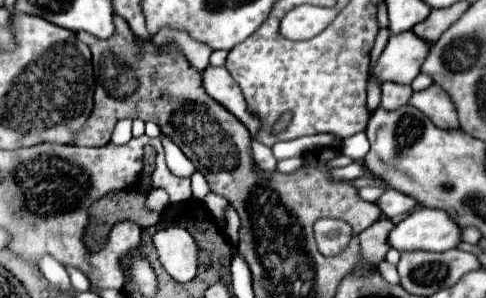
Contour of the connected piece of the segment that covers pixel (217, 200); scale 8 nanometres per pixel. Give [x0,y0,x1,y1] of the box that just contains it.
[203,192,229,222]

